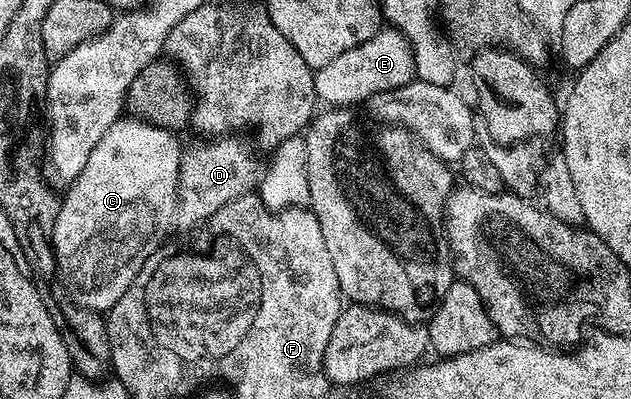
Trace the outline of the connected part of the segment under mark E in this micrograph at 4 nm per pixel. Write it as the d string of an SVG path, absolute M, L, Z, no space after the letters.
M382 29L363 45L347 49L340 57L335 57L331 65L316 68L313 80L315 93L322 104L334 107L352 108L353 103L364 104L371 96L380 91L394 91L403 85L414 82L413 50L411 45L392 29Z

